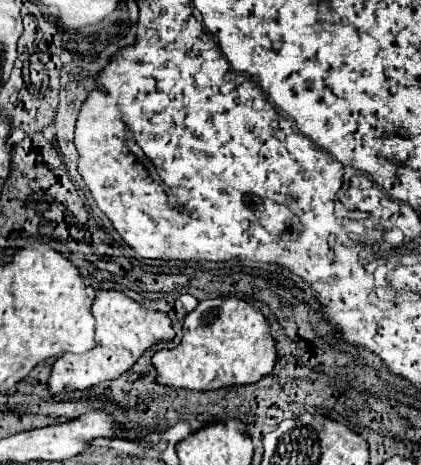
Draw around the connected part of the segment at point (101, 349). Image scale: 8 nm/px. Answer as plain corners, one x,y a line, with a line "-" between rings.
100,290
92,304
92,314
96,318
96,340
98,346
86,354
64,354
52,364
52,374
48,378
50,394
60,394
62,390
88,390
102,382
114,380
128,372
136,360
154,344
170,342
174,338
172,322
164,312
148,312
124,292

